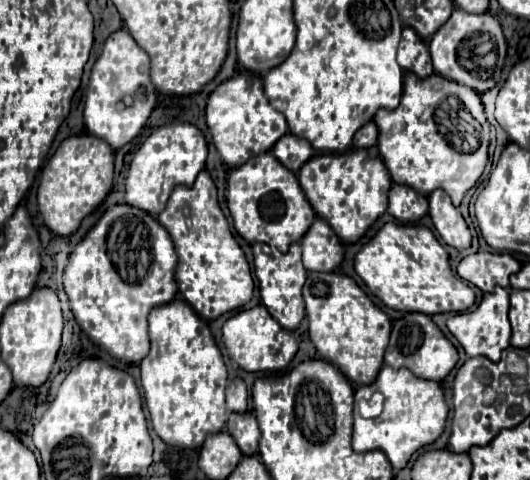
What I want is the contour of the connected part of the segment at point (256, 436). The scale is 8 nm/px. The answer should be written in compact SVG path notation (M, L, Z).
M232 412L226 424L228 434L236 440L236 444L240 446L244 456L252 456L258 454L258 440L260 440L260 432L258 432L258 424L252 412Z

